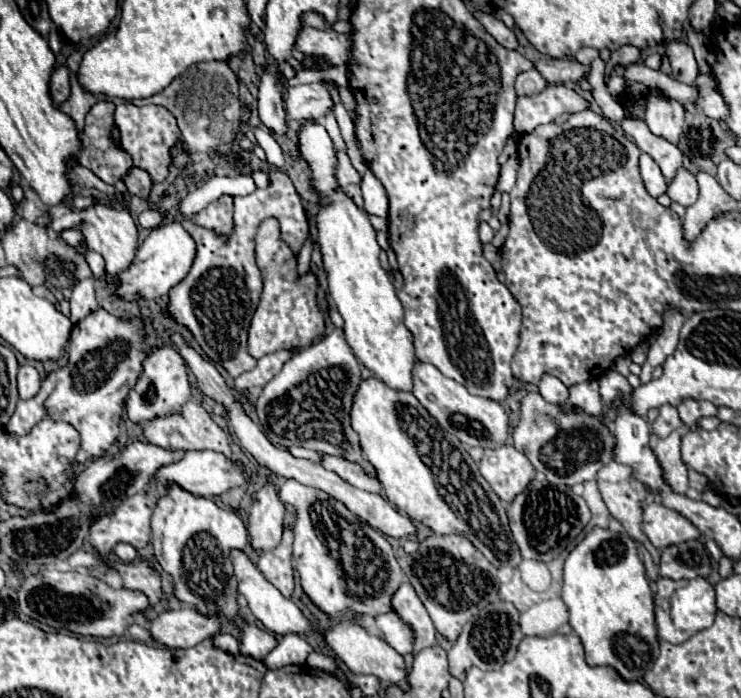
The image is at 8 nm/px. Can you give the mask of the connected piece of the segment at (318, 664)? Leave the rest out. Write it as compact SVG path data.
M311 652L311 654L307 656L307 664L309 664L311 668L325 670L325 672L329 672L329 674L335 674L335 672L339 670L335 658L331 658L331 656L327 656L327 654L321 654L321 652Z

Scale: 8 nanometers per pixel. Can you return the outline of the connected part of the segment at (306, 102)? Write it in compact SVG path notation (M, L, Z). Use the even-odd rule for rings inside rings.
M305 84L287 90L287 120L321 120L331 110L331 94L323 84Z

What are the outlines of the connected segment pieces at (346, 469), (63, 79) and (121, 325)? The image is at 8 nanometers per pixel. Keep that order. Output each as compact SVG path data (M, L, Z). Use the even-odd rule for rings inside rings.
M321 454L321 466L337 472L351 486L379 486L379 482L375 478L371 478L369 474L363 474L363 468L357 462L347 462L345 458Z
M57 66L51 74L51 97L58 106L69 96L69 72L65 66Z
M99 308L87 318L79 320L69 338L67 364L51 374L41 384L35 398L19 400L15 414L7 424L11 434L27 434L43 418L53 418L71 424L81 436L81 450L77 462L99 458L119 436L119 420L129 390L143 372L145 358L145 324L141 318L119 318Z

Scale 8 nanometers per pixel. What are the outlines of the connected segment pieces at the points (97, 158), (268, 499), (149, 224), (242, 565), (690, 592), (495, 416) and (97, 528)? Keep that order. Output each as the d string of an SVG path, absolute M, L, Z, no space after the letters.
M97 102L87 114L81 140L83 160L87 162L85 166L109 184L117 184L133 166L131 156L125 150L117 150L109 140L113 112L115 106L111 102Z
M265 484L247 514L247 532L249 544L257 554L277 548L283 532L283 516L285 506L277 498L277 490L273 484Z
M145 210L139 214L137 224L143 230L151 230L151 228L159 226L163 222L163 218L165 218L165 212L161 212L161 210Z
M231 550L231 562L233 562L233 570L235 570L235 576L239 578L239 584L237 584L237 590L239 594L243 594L247 598L247 604L251 608L251 612L265 624L267 630L271 630L273 634L289 634L289 632L295 632L295 634L305 634L309 630L309 622L307 618L301 614L301 610L287 598L283 598L283 594L271 584L265 580L265 576L255 568L255 564L247 558L245 552L241 550Z
M659 578L655 588L655 620L661 640L667 640L671 644L683 644L699 630L709 628L713 624L715 612L717 612L715 590L705 578L693 578L693 580Z
M419 360L413 366L413 396L427 408L427 412L439 422L443 430L457 436L467 446L497 448L503 446L509 436L509 416L499 402L469 394L465 386L443 376L435 366Z
M135 494L115 510L115 514L107 514L107 518L95 518L89 530L91 548L105 556L115 550L119 542L127 542L133 548L141 550L149 544L151 538L151 514L155 508L155 500L147 500L145 494Z

